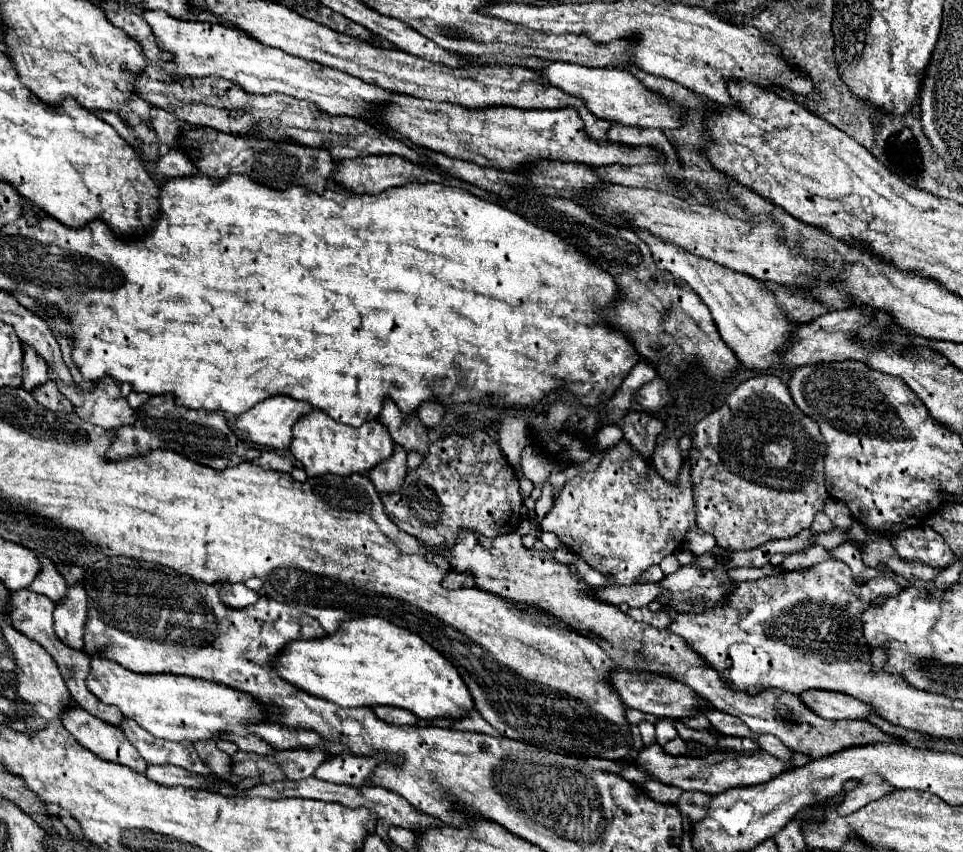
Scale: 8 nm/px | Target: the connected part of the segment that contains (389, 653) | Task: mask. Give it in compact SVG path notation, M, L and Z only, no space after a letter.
M378 616L342 622L336 634L320 640L292 642L276 658L274 670L300 690L342 708L386 704L404 708L422 720L460 720L474 708L474 700L450 660L428 646L418 634Z

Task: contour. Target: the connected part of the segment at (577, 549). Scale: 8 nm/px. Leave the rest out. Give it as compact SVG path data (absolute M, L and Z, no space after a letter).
M620 442L604 454L594 472L580 472L564 484L564 492L538 526L554 532L562 544L614 584L628 586L638 582L646 568L676 552L694 520L688 458L678 486L666 486L652 464L648 466L630 444Z

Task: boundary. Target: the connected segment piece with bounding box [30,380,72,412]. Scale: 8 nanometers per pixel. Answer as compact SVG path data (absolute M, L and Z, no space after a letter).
M46 380L44 384L32 388L30 392L38 404L52 412L72 412L72 404L56 390L56 384L52 380Z

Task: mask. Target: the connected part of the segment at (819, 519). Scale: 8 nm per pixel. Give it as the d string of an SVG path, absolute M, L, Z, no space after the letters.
M824 512L816 514L816 518L814 518L812 526L810 526L810 532L812 534L826 534L826 532L832 532L832 530L836 530L836 526L832 524L832 520Z

